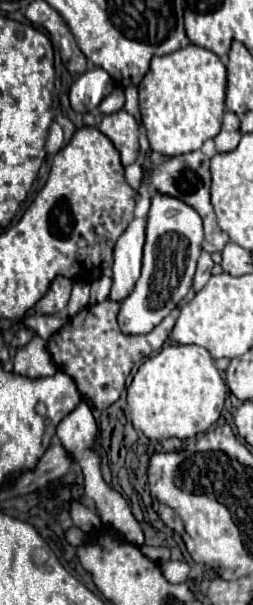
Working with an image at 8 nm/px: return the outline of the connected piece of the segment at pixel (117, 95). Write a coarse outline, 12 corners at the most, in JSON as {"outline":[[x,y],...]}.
{"outline":[[116,89],[100,103],[104,115],[116,113],[126,103],[124,91]]}

